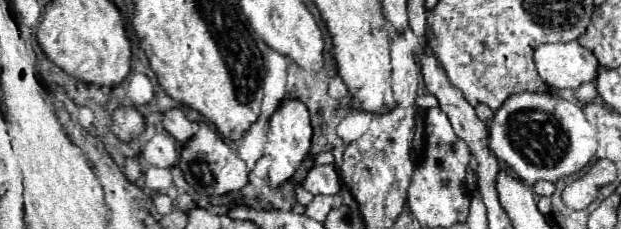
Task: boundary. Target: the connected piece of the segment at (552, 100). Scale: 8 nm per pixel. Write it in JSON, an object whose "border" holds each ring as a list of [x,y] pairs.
{"border":[[[524,91],[524,93],[510,95],[502,103],[502,107],[494,113],[494,117],[490,119],[488,133],[490,133],[490,137],[488,137],[490,151],[496,155],[496,159],[506,163],[528,185],[534,185],[540,179],[556,183],[562,177],[574,175],[580,169],[584,169],[596,153],[596,135],[594,135],[594,129],[590,127],[590,123],[586,121],[582,107],[578,107],[572,101],[566,101],[558,95],[552,95],[552,93]]]}

